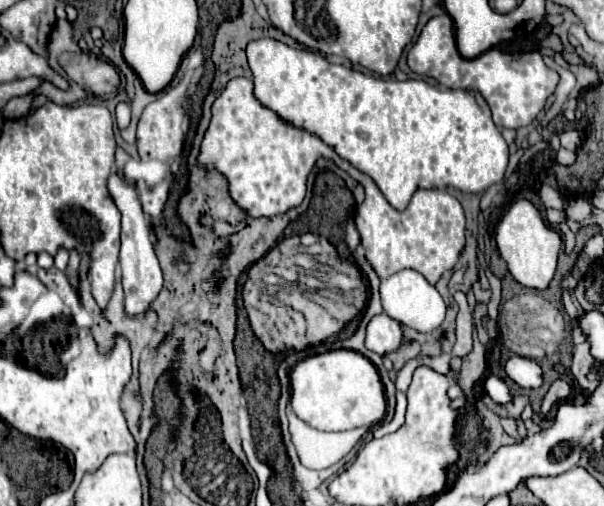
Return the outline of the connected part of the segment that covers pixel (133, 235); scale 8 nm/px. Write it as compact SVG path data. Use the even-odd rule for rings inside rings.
M114 173L108 177L108 193L122 213L122 247L120 247L120 269L122 269L122 287L124 287L124 311L130 317L142 315L148 305L156 299L162 289L162 271L152 249L150 241L150 225L142 211L142 203L138 199L136 187L126 181L124 175Z

